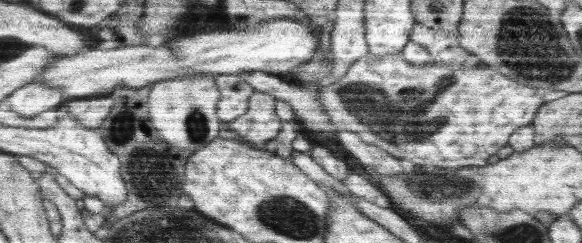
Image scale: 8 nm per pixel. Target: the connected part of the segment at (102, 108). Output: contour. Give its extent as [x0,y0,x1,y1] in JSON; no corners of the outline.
[64,96,115,130]

